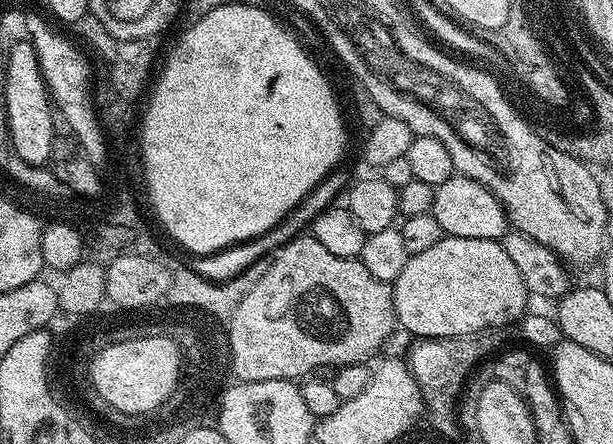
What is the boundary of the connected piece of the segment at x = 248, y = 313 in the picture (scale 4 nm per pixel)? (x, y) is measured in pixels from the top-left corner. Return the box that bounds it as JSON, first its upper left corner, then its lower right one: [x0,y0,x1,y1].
[229,235,396,382]

